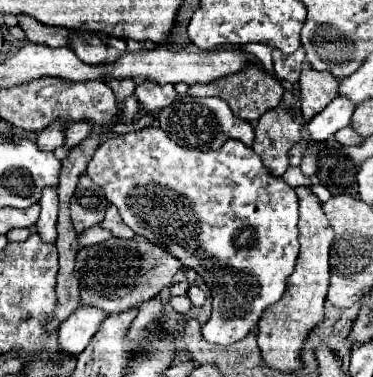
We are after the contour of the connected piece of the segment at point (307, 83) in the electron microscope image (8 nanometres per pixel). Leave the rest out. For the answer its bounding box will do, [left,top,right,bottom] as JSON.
[301,70,339,120]

